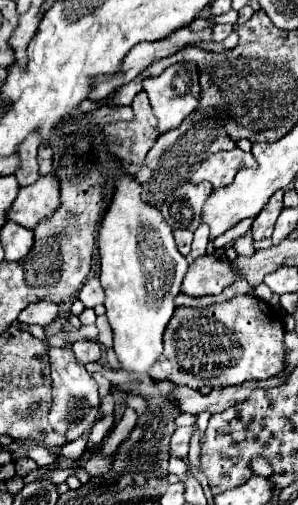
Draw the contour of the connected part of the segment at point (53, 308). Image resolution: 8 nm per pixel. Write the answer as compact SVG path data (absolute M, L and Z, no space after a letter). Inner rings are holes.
M34 302L30 306L26 306L20 316L18 322L22 324L40 324L40 326L48 326L50 322L54 322L58 318L58 304L52 302Z

